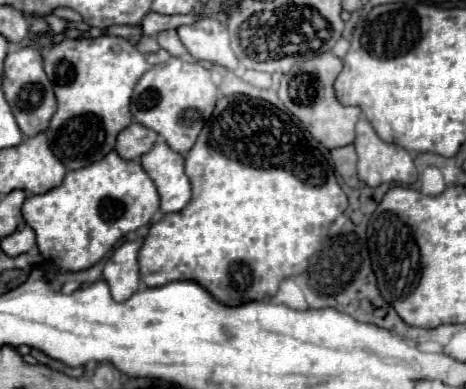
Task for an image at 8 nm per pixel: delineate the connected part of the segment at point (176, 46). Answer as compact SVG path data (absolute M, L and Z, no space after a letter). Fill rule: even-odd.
M174 29L160 31L160 33L156 35L156 41L158 41L158 45L160 45L164 51L168 51L170 55L174 55L174 57L188 57L188 51L184 51L184 45L180 43L180 39L178 39L178 35L176 35Z

